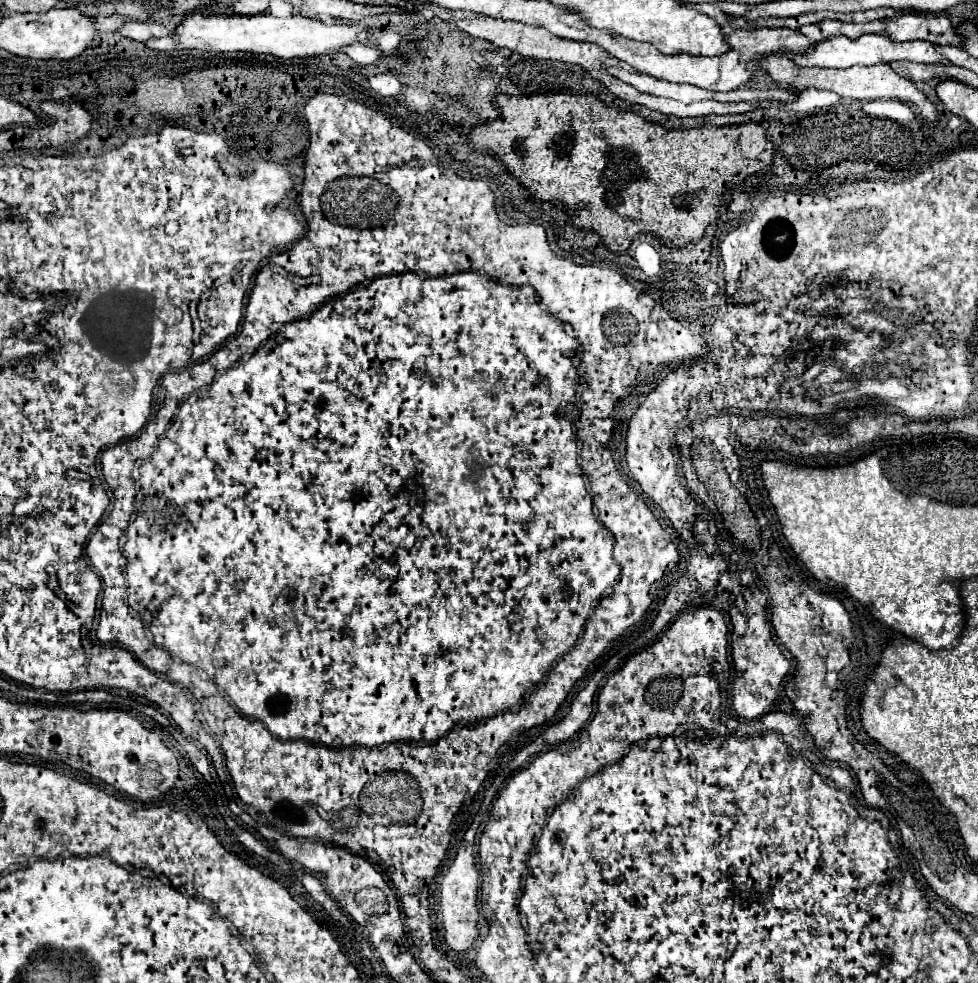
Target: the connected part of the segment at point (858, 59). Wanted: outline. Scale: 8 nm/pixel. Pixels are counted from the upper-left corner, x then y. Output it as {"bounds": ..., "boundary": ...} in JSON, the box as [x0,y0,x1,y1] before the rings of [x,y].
{"bounds":[794,34,948,68],"boundary":[[[864,34],[858,40],[848,40],[844,36],[832,36],[826,40],[820,40],[814,44],[806,54],[794,56],[794,62],[798,66],[818,66],[818,62],[824,62],[826,68],[850,68],[854,64],[860,66],[876,66],[876,64],[890,64],[896,60],[906,62],[922,62],[922,64],[948,64],[944,56],[938,56],[936,46],[924,40],[912,40],[912,42],[894,42],[890,38],[878,36],[878,34]]]}

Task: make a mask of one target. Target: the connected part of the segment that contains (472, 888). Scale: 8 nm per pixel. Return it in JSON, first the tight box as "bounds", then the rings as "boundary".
{"bounds":[440,844,478,950],"boundary":[[[462,844],[458,848],[458,854],[444,874],[442,886],[440,886],[440,912],[444,922],[444,940],[452,950],[466,950],[472,946],[474,938],[478,936],[478,908],[476,908],[476,892],[478,892],[478,870],[474,866],[474,854],[470,844]]]}

